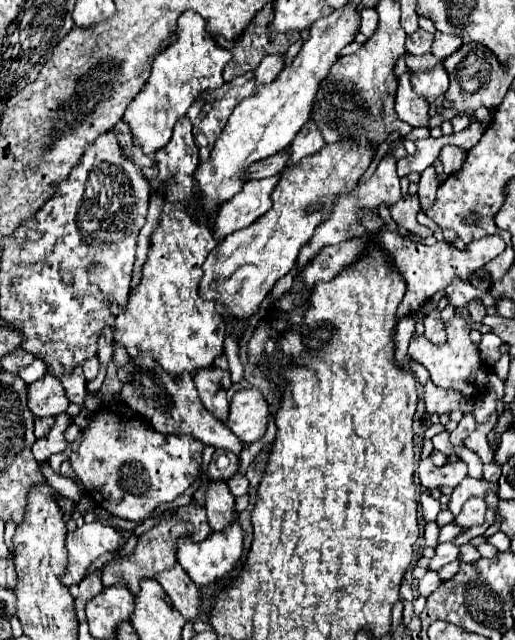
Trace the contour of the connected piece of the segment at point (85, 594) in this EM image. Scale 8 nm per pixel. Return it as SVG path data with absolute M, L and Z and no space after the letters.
M100 569L94 571L94 573L90 573L78 587L80 587L80 593L78 593L78 597L74 599L74 605L78 605L78 609L76 609L78 621L84 621L84 619L86 619L84 605L86 605L96 593L100 593L100 587L102 587L102 581L100 581Z

